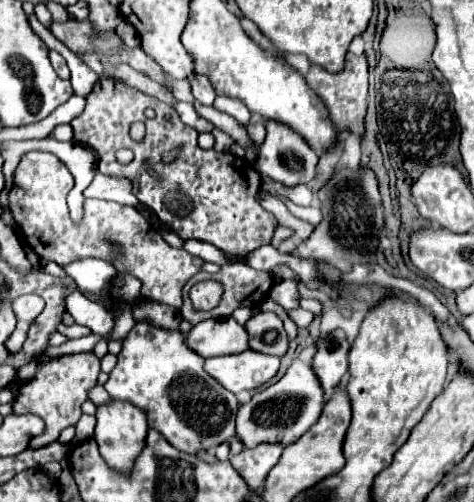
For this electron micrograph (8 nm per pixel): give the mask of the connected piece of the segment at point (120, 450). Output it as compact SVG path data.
M111 398L107 404L97 406L97 426L95 426L95 440L99 444L101 456L105 458L105 462L121 472L129 472L129 468L133 466L133 460L137 458L137 452L141 452L143 448L143 440L147 436L147 416L141 408L133 406L127 400L115 400Z

